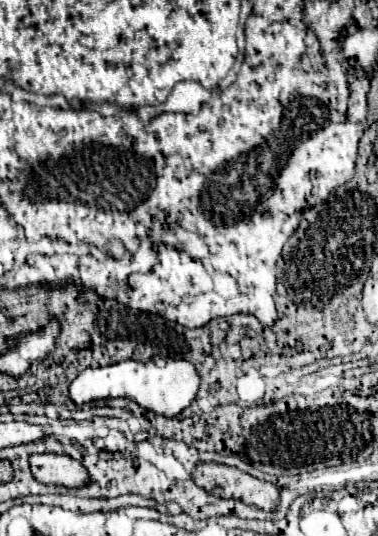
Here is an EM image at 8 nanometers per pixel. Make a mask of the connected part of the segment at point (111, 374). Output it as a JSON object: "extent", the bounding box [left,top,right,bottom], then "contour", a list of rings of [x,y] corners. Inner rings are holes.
{"extent":[69,356,199,416],"contour":[[[153,356],[147,362],[135,362],[135,360],[123,360],[109,366],[99,368],[85,368],[69,386],[69,398],[75,404],[85,404],[91,400],[101,398],[131,398],[145,410],[151,410],[155,414],[163,416],[177,416],[183,408],[187,408],[199,390],[199,372],[195,364],[183,358],[161,358]]]}

